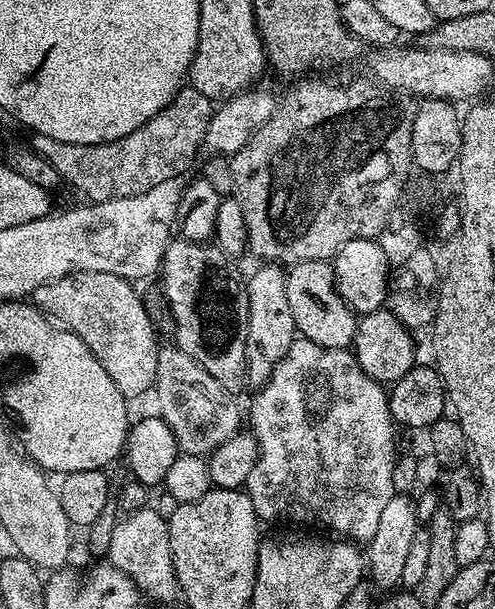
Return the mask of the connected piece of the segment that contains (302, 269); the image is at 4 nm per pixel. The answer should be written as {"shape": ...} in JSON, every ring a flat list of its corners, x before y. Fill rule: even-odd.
{"shape":[[326,260,292,264,286,274,286,297,296,332,323,348,346,350,355,340,358,318,334,286,334,268]]}

